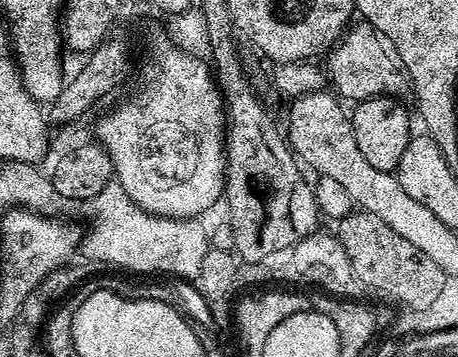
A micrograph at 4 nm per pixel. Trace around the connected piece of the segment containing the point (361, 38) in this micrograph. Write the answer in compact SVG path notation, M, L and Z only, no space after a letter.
M357 23L348 26L343 38L325 56L325 70L334 94L343 101L372 99L378 95L403 97L403 94L408 94L407 72L403 69L403 62L393 41L389 41L389 37L385 37L385 33L371 23Z

